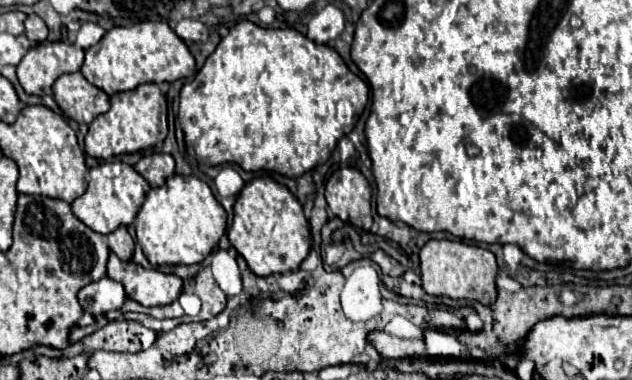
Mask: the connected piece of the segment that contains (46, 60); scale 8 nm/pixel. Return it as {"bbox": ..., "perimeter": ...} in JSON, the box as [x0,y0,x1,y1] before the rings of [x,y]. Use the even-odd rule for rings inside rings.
{"bbox":[18,41,84,95],"perimeter":[[[62,41],[38,43],[18,63],[18,81],[28,95],[52,95],[54,81],[64,73],[80,71],[82,61],[84,61],[84,51],[74,47],[74,45],[68,45],[68,43],[62,43]]]}

